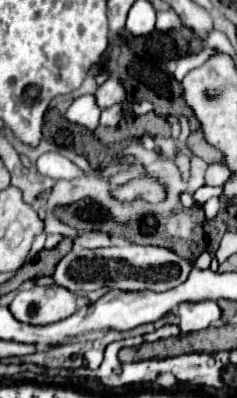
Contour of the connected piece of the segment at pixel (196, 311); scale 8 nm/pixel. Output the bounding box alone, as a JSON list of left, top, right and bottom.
[179,300,221,334]

